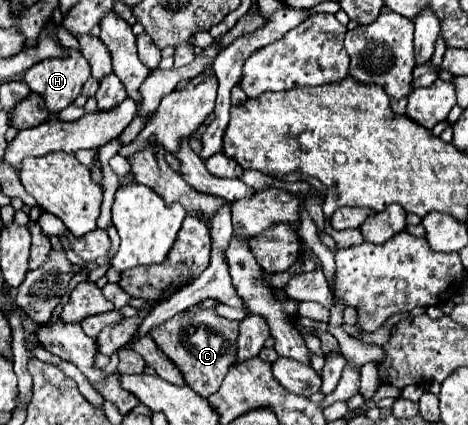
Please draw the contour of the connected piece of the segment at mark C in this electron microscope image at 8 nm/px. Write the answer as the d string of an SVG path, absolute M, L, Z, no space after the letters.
M194 306L176 314L164 324L154 326L150 330L150 338L180 370L184 370L182 374L186 376L186 380L190 380L190 388L200 396L208 398L212 392L216 392L228 368L236 362L238 328L240 328L240 322L226 320L218 316L212 308L202 310Z

